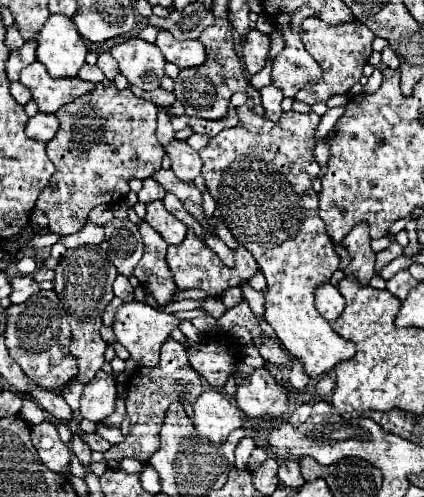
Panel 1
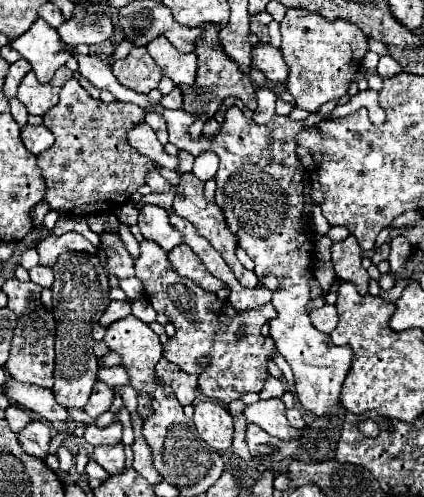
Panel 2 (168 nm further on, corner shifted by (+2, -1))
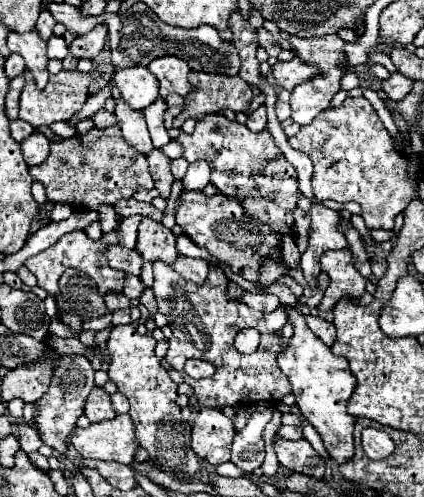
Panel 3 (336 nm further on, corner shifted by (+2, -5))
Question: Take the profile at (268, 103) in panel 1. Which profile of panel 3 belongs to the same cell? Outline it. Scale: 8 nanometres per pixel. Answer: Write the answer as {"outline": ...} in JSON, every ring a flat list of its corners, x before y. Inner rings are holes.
{"outline":[[261,105,257,111,253,111,251,115,249,115,249,119,247,119,247,127,251,129,251,131,255,131,255,133,259,133,259,131,263,131,265,129,265,125,267,125,267,115,265,115,265,105]]}

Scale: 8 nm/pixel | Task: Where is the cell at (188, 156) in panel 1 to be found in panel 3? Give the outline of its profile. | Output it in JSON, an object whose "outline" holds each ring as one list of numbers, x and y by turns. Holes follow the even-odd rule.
{"outline":[[117,87,111,89,111,97,115,101,115,115,119,119,119,127,123,131,123,139,129,141,133,147,137,147,137,151,141,151,143,155,147,155,153,149,153,143,149,139,149,131,145,125,145,117,141,111,131,109]]}

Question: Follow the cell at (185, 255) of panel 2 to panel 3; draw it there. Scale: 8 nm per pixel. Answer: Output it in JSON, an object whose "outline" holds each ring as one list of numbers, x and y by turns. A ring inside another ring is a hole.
{"outline":[[179,255,171,267,177,273,181,273,185,279,193,281,193,283,203,283,207,279,207,271,209,271,209,263,207,261,191,259,191,257,183,257,183,255]]}

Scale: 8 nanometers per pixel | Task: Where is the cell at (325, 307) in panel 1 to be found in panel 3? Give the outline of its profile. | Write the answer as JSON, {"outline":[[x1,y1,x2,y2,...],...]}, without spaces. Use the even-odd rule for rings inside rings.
{"outline":[[307,315,307,325,309,329,325,343,325,345,333,345,335,343,335,325,329,323,329,321,323,321,321,317,313,317,313,315]]}

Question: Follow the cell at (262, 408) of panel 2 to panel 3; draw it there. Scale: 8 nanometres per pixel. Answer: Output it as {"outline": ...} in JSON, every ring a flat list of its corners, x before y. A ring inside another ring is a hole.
{"outline":[[275,439,275,453,285,469,315,479,323,479,325,461,315,453,315,449,309,445,307,439,299,439,299,441]]}

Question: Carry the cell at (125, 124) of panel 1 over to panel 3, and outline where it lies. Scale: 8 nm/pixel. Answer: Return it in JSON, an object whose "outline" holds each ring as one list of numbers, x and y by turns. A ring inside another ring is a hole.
{"outline":[[93,127,85,135,73,135,71,139,65,139,65,141,51,141,51,153,47,161,37,167,31,167,29,173,35,181,41,181,45,185,47,197,53,203,67,203,73,209,97,209,103,203,113,205,119,199,131,199,133,191,139,187,153,189,147,157,139,153,137,149,133,149,129,143,125,143,119,127,107,127,107,129]]}

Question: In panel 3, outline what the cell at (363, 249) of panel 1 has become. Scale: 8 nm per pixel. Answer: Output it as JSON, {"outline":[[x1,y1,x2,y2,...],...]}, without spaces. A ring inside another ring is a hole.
{"outline":[[327,251,321,257,321,269,329,275,329,287,319,311,331,311,341,297,357,301,365,293,365,277,353,267,351,251]]}

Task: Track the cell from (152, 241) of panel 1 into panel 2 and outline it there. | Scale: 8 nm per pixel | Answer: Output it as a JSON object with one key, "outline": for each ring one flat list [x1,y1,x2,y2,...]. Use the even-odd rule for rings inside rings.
{"outline":[[141,241,141,253,135,259,135,275,145,287,145,297,153,305,157,313,165,313,169,321,177,327,175,337,167,345,163,345,163,355,177,363,185,373,195,373,199,377,199,389,209,399,223,401,225,405,241,399,243,393,263,389,263,381,269,375,267,359,273,351,273,339,261,335,261,327,273,319,275,309,271,303,239,313,237,319,225,317,223,301,217,295,189,283,181,275,177,275,169,261,167,253,155,241],[228,325,228,327,226,326],[239,330,244,333,239,333],[199,357,207,357,209,365,201,367,197,363]]}

